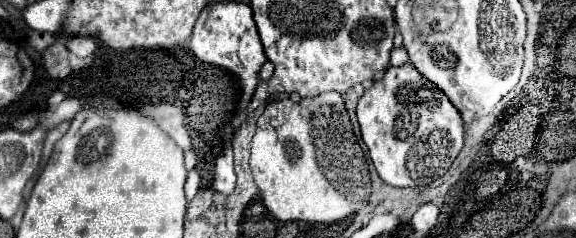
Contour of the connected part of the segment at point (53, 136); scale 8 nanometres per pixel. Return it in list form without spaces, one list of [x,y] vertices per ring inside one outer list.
[[[65,121],[65,123],[57,125],[55,129],[51,129],[51,131],[47,133],[47,137],[45,137],[45,147],[43,147],[43,161],[41,161],[41,165],[45,165],[47,157],[51,155],[51,149],[53,149],[53,143],[55,143],[57,139],[61,139],[61,137],[65,135],[65,131],[69,129],[69,125],[71,125],[71,121]]]

